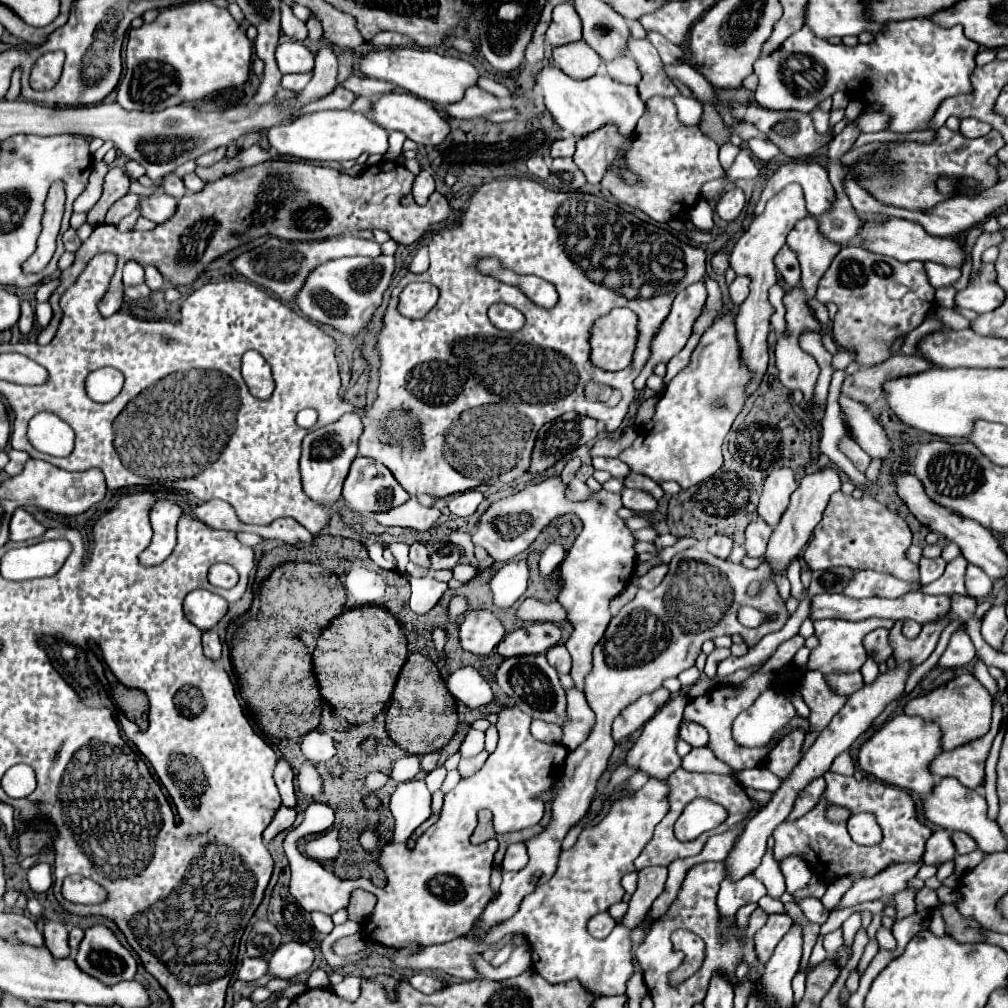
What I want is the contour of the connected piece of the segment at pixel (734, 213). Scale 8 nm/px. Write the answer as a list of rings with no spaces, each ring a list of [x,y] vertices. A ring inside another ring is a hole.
[[[733,188],[733,190],[727,190],[719,198],[719,202],[717,202],[717,214],[719,214],[721,220],[733,222],[741,214],[743,206],[745,206],[745,194],[743,194],[743,190]]]

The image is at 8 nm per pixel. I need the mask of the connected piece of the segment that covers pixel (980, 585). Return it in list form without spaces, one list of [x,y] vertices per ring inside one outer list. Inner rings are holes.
[[[969,564],[967,566],[967,574],[965,574],[965,586],[967,586],[967,592],[981,600],[981,598],[987,598],[991,594],[991,588],[993,588],[993,582],[989,580],[989,576],[979,570],[979,566],[973,566]]]

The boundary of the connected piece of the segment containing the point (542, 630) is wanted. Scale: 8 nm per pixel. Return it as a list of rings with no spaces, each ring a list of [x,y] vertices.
[[[537,622],[537,624],[531,624],[531,634],[525,634],[525,630],[507,634],[497,646],[497,652],[503,658],[525,656],[525,654],[545,654],[551,646],[559,642],[559,638],[561,638],[561,630],[555,624]]]

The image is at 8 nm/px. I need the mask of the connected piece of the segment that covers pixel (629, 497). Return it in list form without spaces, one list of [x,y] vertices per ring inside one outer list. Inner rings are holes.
[[[623,488],[621,502],[625,508],[631,508],[631,510],[653,512],[657,508],[657,500],[651,494],[641,492],[641,490],[633,490],[633,488]]]

